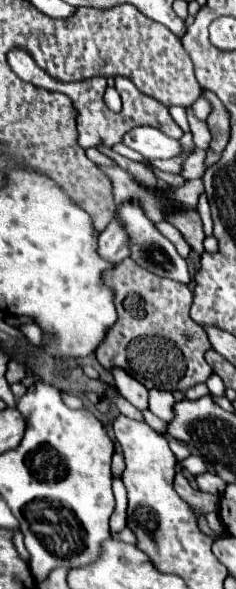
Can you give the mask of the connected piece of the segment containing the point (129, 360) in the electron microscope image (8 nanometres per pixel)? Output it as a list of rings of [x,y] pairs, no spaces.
[[[132,257],[122,259],[106,273],[104,279],[116,293],[114,305],[118,311],[118,321],[108,331],[104,345],[100,345],[96,351],[98,363],[106,371],[112,371],[114,367],[124,369],[146,389],[172,393],[188,391],[198,383],[206,383],[206,379],[212,375],[210,365],[204,361],[210,341],[206,331],[190,319],[190,305],[194,299],[190,287],[150,273],[132,261]]]

